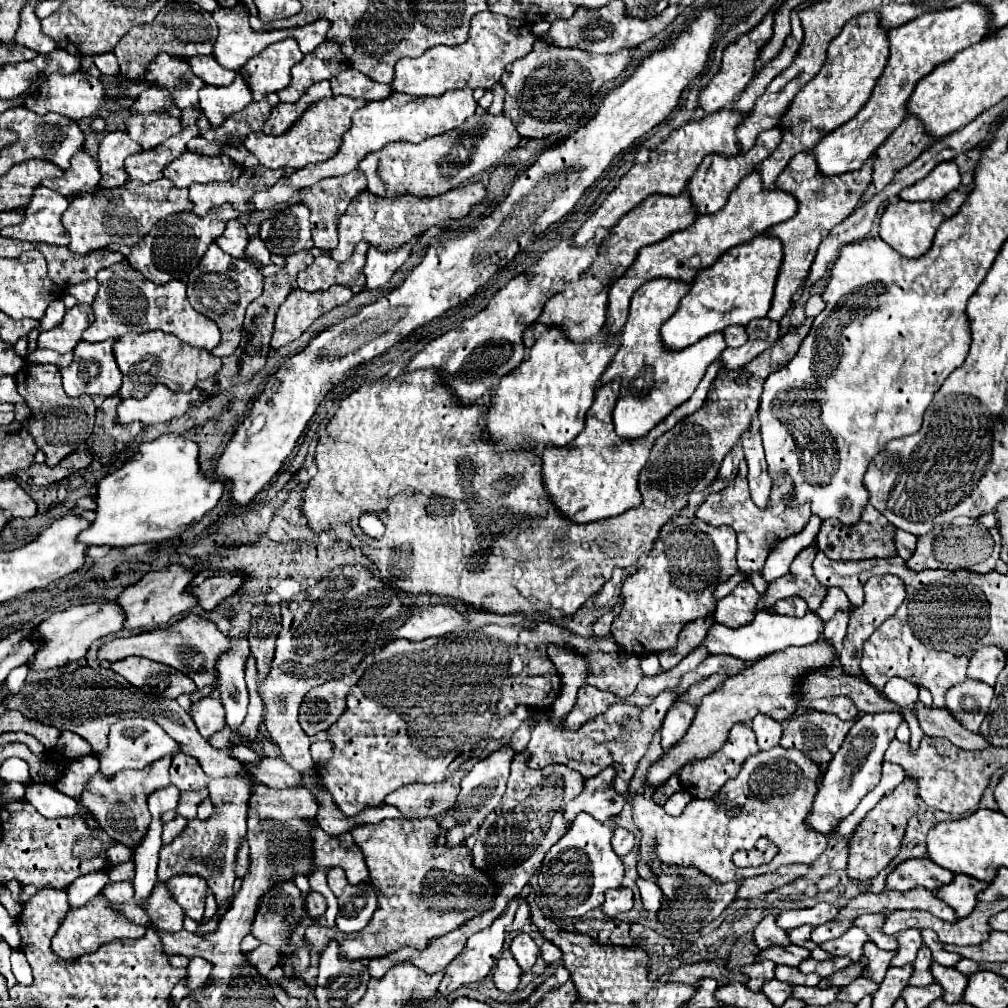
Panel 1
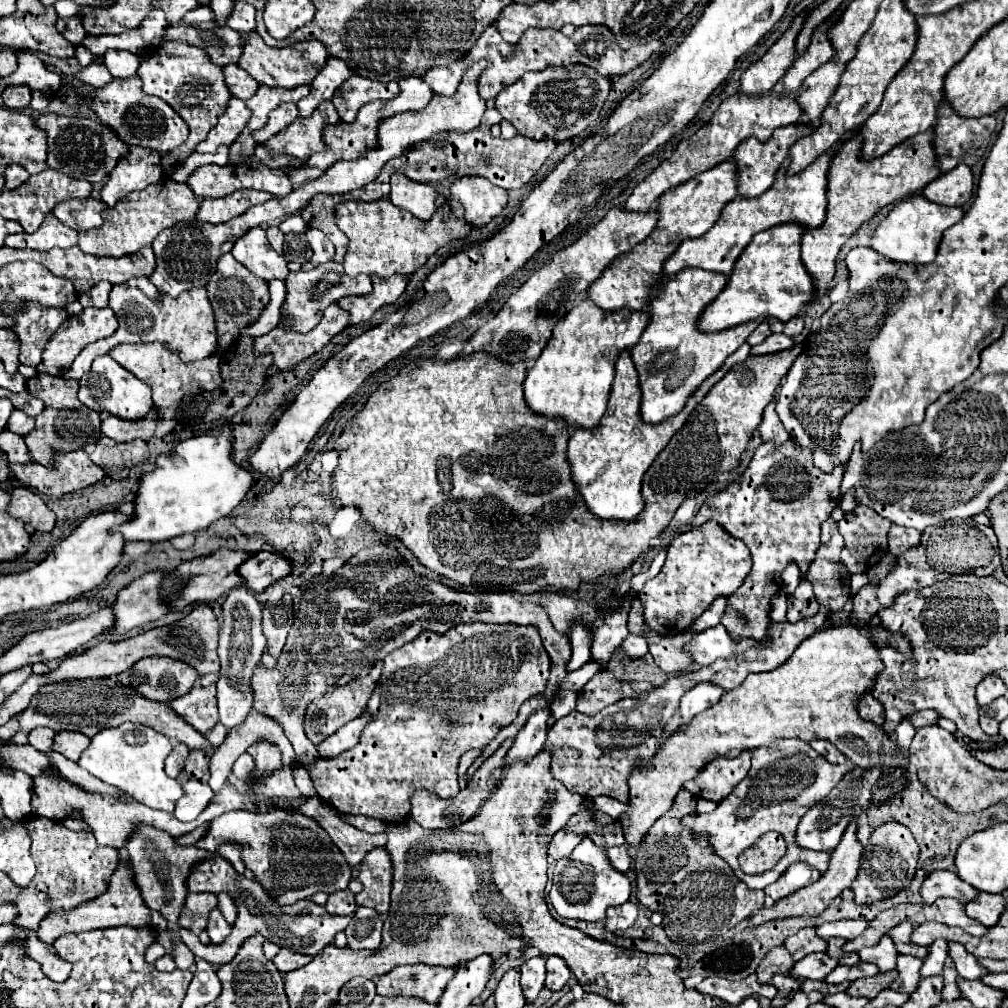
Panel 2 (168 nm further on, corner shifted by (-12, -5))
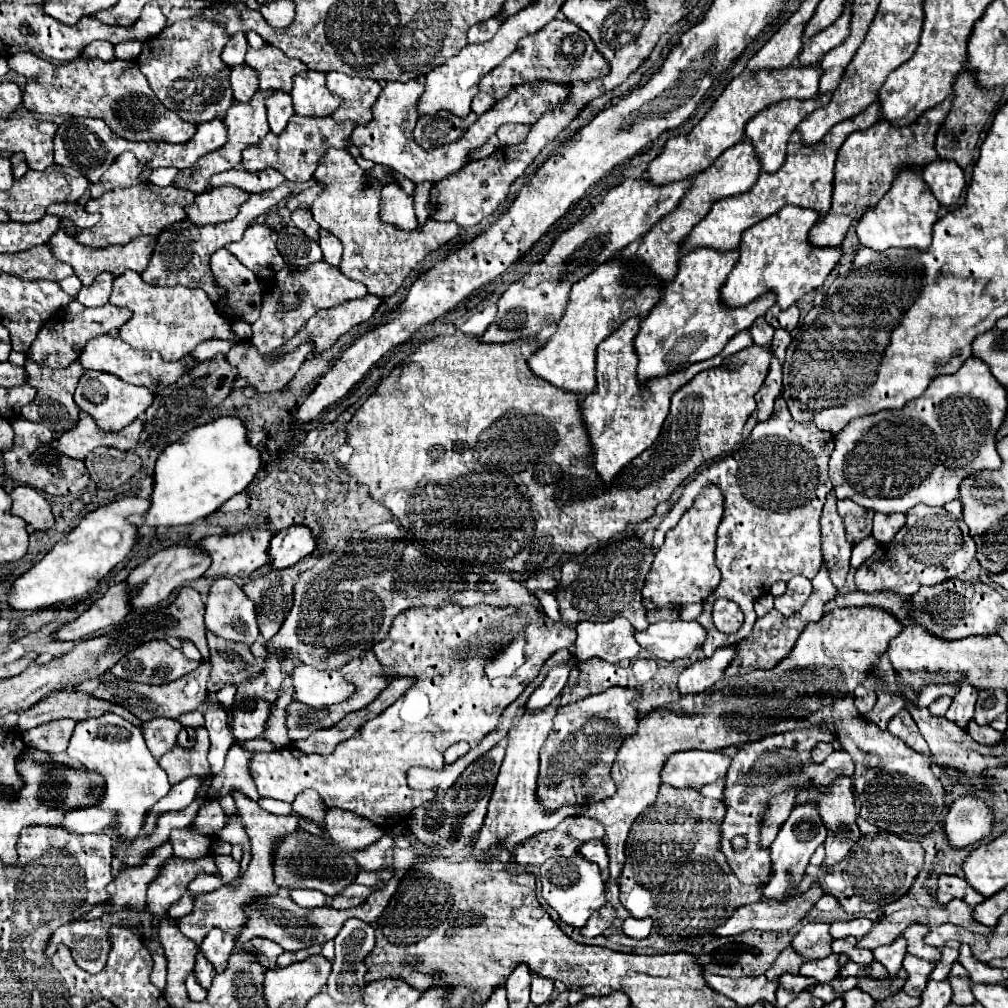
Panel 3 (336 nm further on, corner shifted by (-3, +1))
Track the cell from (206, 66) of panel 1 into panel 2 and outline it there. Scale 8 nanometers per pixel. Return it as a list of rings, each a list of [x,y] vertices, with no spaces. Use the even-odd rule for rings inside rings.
[[[226,65],[222,71],[226,75],[226,85],[228,85],[232,97],[248,101],[250,95],[254,95],[258,83],[254,83],[254,79],[250,79],[250,75],[246,75],[246,71],[242,71],[238,65]]]

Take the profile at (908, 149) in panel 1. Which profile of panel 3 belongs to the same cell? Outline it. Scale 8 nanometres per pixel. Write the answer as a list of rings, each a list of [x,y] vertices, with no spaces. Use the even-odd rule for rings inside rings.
[[[961,71],[959,79],[953,83],[953,105],[951,111],[947,115],[947,119],[943,121],[943,125],[937,131],[937,143],[935,143],[935,151],[939,153],[941,159],[951,159],[955,163],[959,163],[959,167],[965,167],[971,163],[973,155],[975,155],[975,147],[979,141],[981,131],[985,129],[989,117],[993,115],[993,109],[997,109],[1001,93],[999,91],[989,91],[985,93],[983,89],[977,89],[977,83],[973,79],[971,73]]]

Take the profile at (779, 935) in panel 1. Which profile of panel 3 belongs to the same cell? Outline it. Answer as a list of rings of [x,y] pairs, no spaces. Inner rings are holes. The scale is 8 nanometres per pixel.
[[[807,923],[791,941],[791,947],[801,953],[803,959],[821,959],[827,957],[831,951],[829,925],[827,923]]]

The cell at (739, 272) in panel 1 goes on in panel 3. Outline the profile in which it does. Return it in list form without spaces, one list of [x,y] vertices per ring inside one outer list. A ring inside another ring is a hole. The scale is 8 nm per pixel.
[[[785,205],[771,217],[753,225],[741,235],[739,261],[729,273],[725,285],[721,287],[721,299],[727,307],[743,307],[767,293],[777,295],[777,305],[789,309],[805,293],[823,285],[827,275],[837,265],[841,251],[833,249],[813,249],[809,245],[808,233],[819,215],[811,209]]]

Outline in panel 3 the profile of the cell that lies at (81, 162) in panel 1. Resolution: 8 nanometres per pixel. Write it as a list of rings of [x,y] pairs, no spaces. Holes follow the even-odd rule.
[[[69,201],[49,205],[47,213],[57,215],[57,217],[67,217],[67,219],[71,219],[73,223],[77,223],[79,227],[93,227],[93,225],[99,221],[99,215],[87,213],[81,203],[69,203]]]

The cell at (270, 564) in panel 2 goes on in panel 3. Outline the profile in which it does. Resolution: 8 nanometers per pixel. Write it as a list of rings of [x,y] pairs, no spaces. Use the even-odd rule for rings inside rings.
[[[303,525],[279,531],[269,545],[269,565],[273,569],[285,569],[315,551],[315,537]]]

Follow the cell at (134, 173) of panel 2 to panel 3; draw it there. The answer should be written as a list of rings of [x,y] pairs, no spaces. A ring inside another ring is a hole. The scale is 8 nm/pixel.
[[[125,151],[113,161],[113,165],[105,171],[105,175],[101,175],[101,179],[91,187],[91,197],[97,199],[111,189],[125,189],[129,185],[143,183],[143,171],[145,167],[137,161],[137,157]]]

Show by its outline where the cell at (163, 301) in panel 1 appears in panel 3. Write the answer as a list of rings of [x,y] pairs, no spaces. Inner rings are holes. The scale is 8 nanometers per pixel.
[[[123,273],[113,281],[113,293],[109,297],[111,305],[125,307],[133,317],[119,329],[119,337],[135,349],[159,351],[165,361],[179,361],[191,353],[201,341],[211,337],[231,339],[231,323],[217,313],[215,305],[209,301],[203,289],[191,287],[151,287],[139,273]]]

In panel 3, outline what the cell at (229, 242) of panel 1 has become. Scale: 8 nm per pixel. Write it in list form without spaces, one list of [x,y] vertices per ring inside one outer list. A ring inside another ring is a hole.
[[[249,225],[243,239],[225,245],[225,249],[231,251],[259,279],[273,279],[273,273],[285,265],[275,247],[275,233],[265,225]]]

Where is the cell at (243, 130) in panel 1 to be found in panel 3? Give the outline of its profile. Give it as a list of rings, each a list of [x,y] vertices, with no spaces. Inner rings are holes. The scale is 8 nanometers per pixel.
[[[277,91],[275,95],[271,95],[267,99],[267,119],[271,125],[273,133],[281,133],[287,125],[287,121],[293,117],[293,103],[289,93],[285,91]]]

